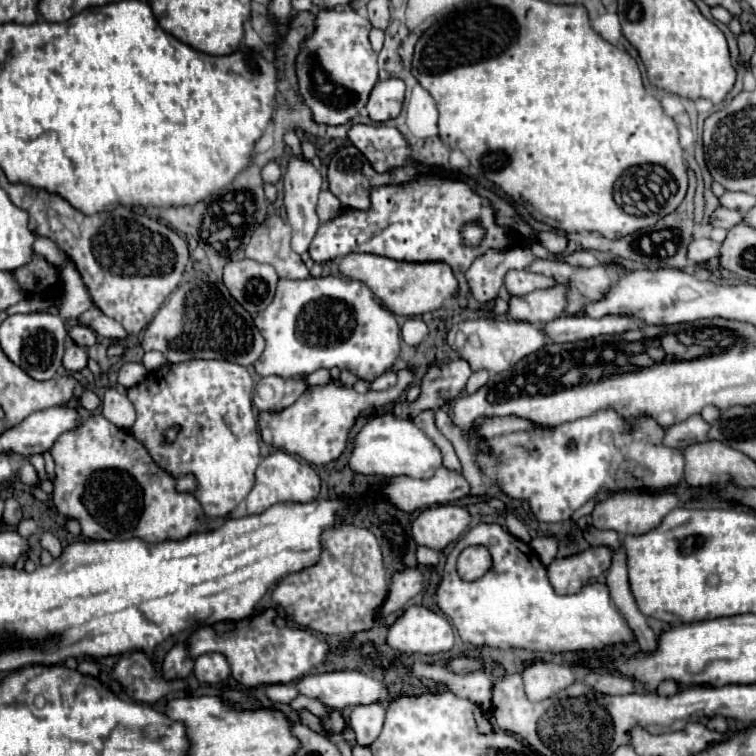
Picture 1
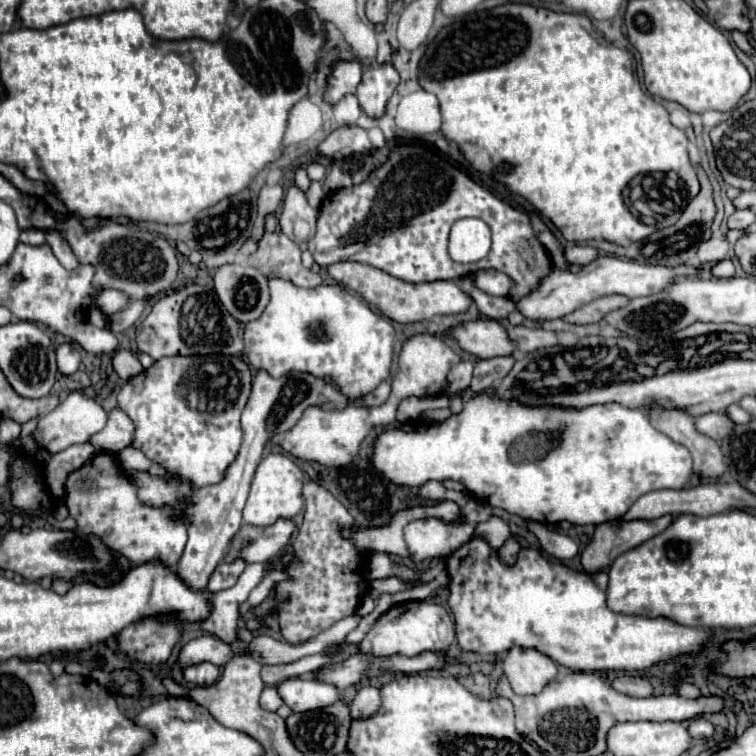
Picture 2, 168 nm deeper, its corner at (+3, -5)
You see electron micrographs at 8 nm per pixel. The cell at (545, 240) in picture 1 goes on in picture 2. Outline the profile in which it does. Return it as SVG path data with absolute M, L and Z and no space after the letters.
M571 246L571 248L565 248L563 254L565 254L567 262L581 264L581 266L585 266L585 264L593 262L595 258L599 258L599 252L591 246Z

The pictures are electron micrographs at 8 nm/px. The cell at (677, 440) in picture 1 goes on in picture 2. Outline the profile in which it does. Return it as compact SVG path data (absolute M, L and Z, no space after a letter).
M711 412L711 414L697 416L695 418L695 428L697 428L697 432L703 432L705 436L711 436L713 440L721 440L731 432L733 422L725 414Z

